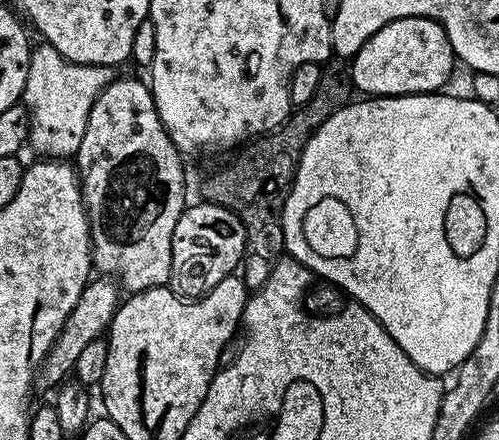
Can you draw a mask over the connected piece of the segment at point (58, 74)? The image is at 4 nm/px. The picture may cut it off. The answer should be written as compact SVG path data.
M39 44L31 51L29 60L29 80L25 80L25 92L21 99L22 105L27 107L31 119L29 135L30 149L35 149L36 155L47 160L67 160L74 156L81 148L81 136L87 127L89 112L97 100L97 96L110 82L113 81L113 70L109 66L94 66L93 64L77 64L65 60L57 48L46 44Z

